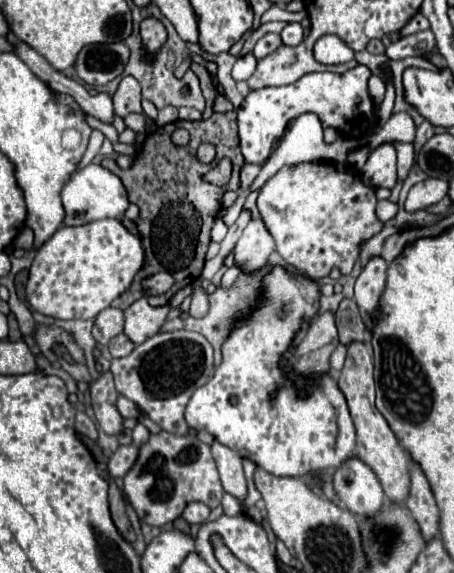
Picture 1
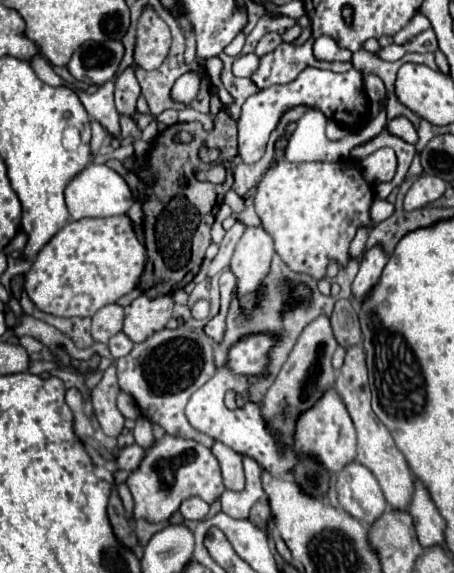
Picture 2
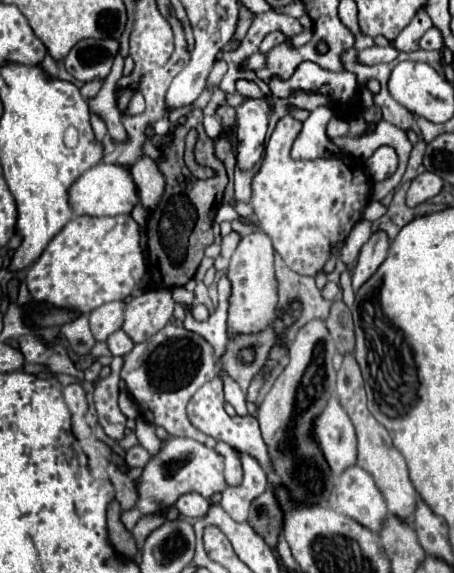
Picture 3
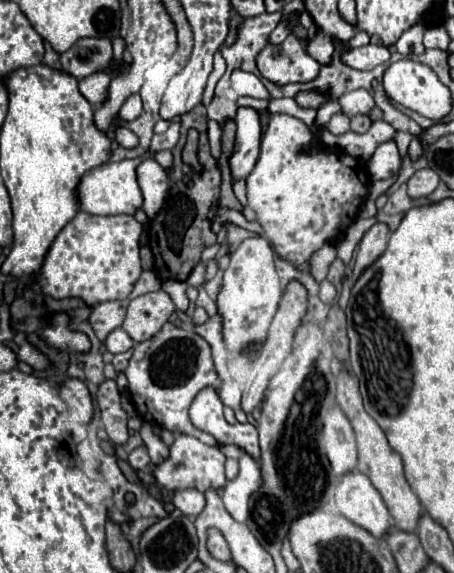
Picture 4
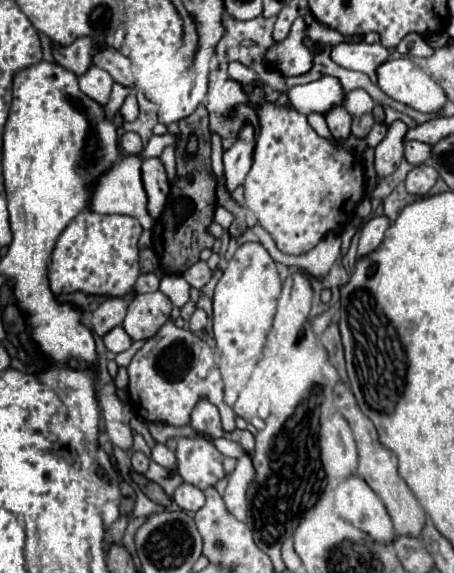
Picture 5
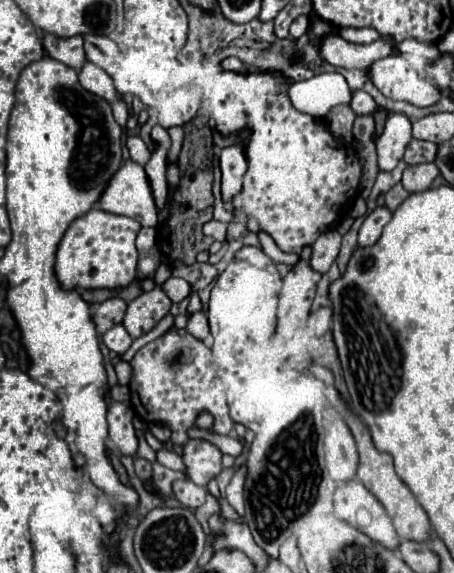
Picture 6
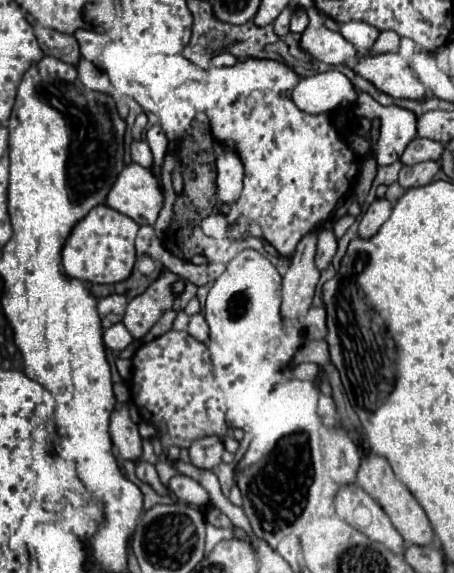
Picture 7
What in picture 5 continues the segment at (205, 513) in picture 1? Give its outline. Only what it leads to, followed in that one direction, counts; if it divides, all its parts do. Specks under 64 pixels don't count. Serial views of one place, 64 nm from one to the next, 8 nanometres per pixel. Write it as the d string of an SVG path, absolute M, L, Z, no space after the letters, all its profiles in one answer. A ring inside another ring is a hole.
M180 484L174 492L174 502L186 512L196 512L204 506L204 492L192 484Z

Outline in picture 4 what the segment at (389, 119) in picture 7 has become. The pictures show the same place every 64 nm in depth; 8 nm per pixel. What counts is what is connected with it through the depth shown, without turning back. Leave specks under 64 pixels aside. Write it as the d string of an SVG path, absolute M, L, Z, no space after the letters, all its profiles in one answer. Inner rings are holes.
M354 90L354 92L348 92L344 94L340 100L340 106L342 106L342 112L346 112L346 115L350 118L358 114L367 114L372 109L374 104L374 98L368 90ZM394 140L382 142L382 144L376 148L376 152L372 154L372 158L370 158L370 164L368 164L370 176L372 176L374 180L390 178L390 176L394 176L394 174L398 172L400 162L402 162L402 158L400 158L400 152L398 152L396 142L394 142Z

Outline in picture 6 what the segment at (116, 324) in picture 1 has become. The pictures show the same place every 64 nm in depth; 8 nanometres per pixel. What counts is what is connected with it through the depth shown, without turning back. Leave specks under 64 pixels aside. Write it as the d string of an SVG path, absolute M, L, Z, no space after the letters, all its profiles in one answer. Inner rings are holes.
M108 298L102 304L96 306L94 310L94 322L100 334L104 334L106 330L110 330L112 326L120 324L126 312L126 302L122 298Z

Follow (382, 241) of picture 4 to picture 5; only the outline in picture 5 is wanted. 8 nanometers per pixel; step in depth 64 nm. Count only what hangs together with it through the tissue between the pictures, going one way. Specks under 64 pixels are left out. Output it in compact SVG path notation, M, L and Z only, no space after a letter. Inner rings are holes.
M374 216L364 224L358 242L358 256L366 256L368 252L376 250L382 244L388 224L390 224L388 216Z

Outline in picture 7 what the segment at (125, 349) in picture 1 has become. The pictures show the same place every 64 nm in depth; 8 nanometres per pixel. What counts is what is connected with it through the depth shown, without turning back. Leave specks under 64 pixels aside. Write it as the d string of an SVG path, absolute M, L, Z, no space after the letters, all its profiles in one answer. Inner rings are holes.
M122 322L110 326L106 332L104 332L104 344L112 350L124 350L134 338L130 336L130 332L126 330L126 326Z

